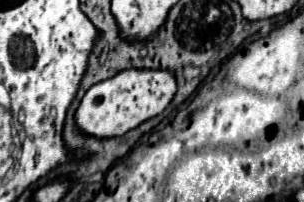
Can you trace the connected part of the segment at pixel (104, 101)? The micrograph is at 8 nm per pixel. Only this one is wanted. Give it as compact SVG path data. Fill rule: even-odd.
M127 69L127 71L119 71L119 75L113 75L103 83L93 85L81 99L75 119L83 133L95 137L125 135L127 131L135 129L143 121L159 115L171 103L173 95L175 95L175 75L171 75L171 71Z

